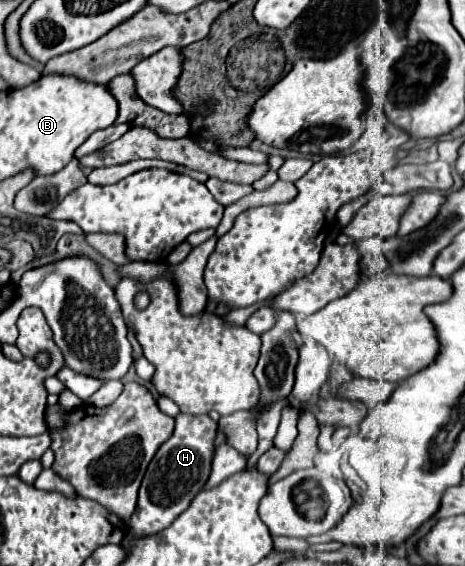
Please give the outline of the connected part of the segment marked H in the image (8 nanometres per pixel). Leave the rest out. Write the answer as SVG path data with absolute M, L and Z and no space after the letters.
M177 414L175 430L167 442L161 444L157 454L147 466L145 478L139 488L139 504L127 524L127 528L137 536L157 534L165 530L203 490L203 484L211 472L213 458L213 438L217 424L207 414Z

